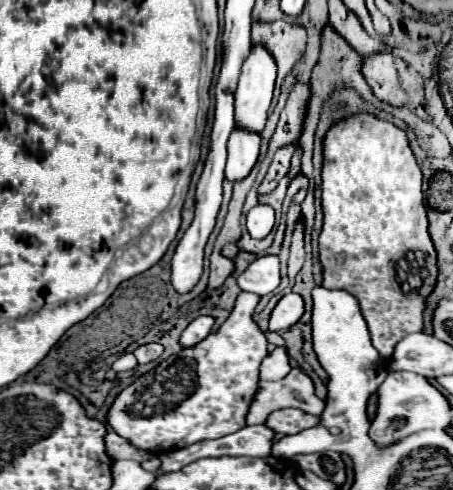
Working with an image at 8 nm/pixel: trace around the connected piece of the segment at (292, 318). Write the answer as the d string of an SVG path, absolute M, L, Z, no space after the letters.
M294 292L284 294L270 314L268 330L286 332L290 326L294 326L300 320L302 314L304 314L304 300Z

